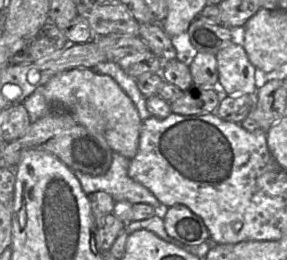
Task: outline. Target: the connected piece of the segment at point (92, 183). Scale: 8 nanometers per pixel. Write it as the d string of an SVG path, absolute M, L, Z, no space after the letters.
M114 152L109 170L100 176L93 176L81 171L73 171L83 191L89 195L97 191L108 193L115 202L128 201L132 204L144 203L156 208L158 213L164 206L145 186L128 175L130 159Z

